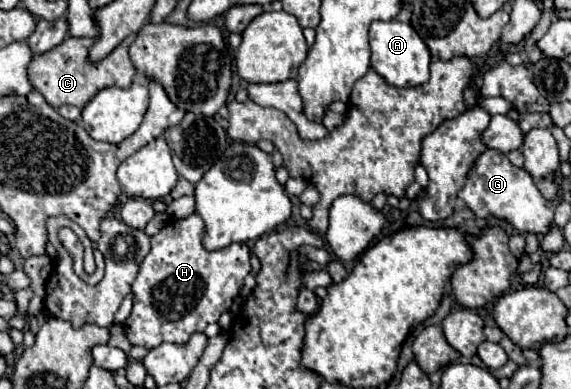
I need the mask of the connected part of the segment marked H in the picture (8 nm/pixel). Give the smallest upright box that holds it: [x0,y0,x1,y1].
[123,213,251,349]

